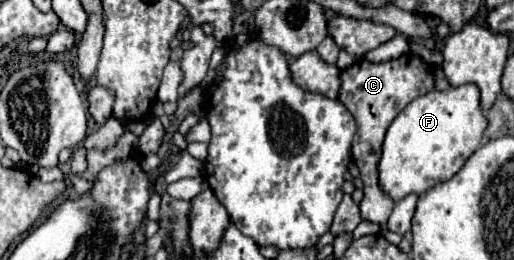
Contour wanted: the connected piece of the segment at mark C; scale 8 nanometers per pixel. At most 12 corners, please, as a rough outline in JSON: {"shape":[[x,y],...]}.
{"shape":[[409,52],[341,72],[339,102],[355,116],[353,162],[363,220],[385,224],[387,128],[435,88],[433,66]]}

